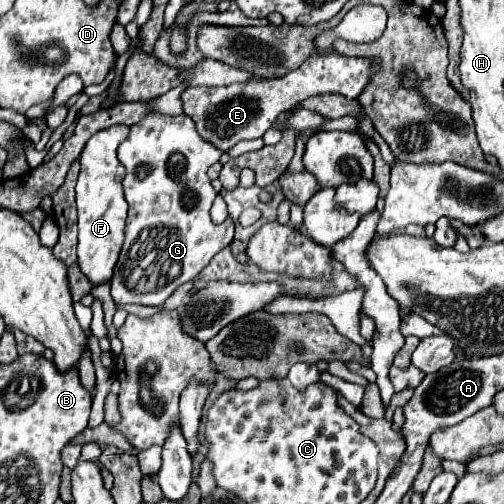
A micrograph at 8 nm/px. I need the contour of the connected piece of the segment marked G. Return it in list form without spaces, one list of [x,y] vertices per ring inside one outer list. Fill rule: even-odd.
[[[147,113],[139,123],[135,123],[131,127],[131,133],[129,137],[119,145],[119,161],[125,165],[127,169],[127,175],[123,179],[123,189],[125,189],[125,201],[129,203],[129,217],[127,217],[127,225],[125,225],[125,241],[123,241],[123,247],[121,247],[121,253],[119,253],[119,261],[115,265],[115,275],[113,275],[113,283],[111,283],[111,295],[115,299],[115,303],[119,305],[127,305],[127,303],[137,303],[137,305],[153,305],[153,307],[161,307],[165,303],[165,299],[183,283],[191,281],[193,277],[197,277],[201,273],[203,267],[207,267],[207,263],[221,251],[225,249],[231,241],[233,241],[233,221],[231,217],[225,219],[221,225],[215,225],[209,217],[209,209],[211,209],[211,203],[217,195],[217,191],[211,187],[211,181],[207,177],[207,169],[209,165],[213,165],[215,161],[219,161],[221,157],[221,151],[219,147],[215,147],[213,143],[207,143],[199,133],[197,133],[197,127],[195,127],[195,121],[187,115],[177,115],[177,117],[171,117],[171,115],[161,115],[161,113]],[[155,253],[155,263],[147,263],[147,259]]]

